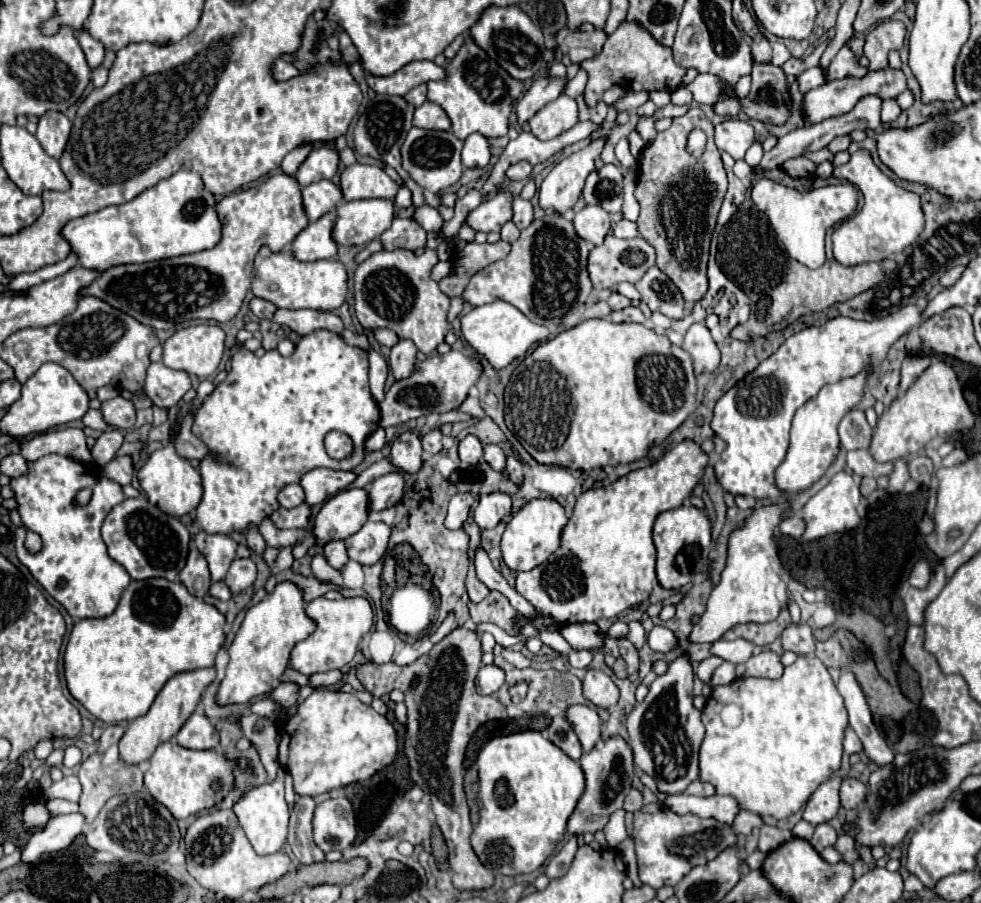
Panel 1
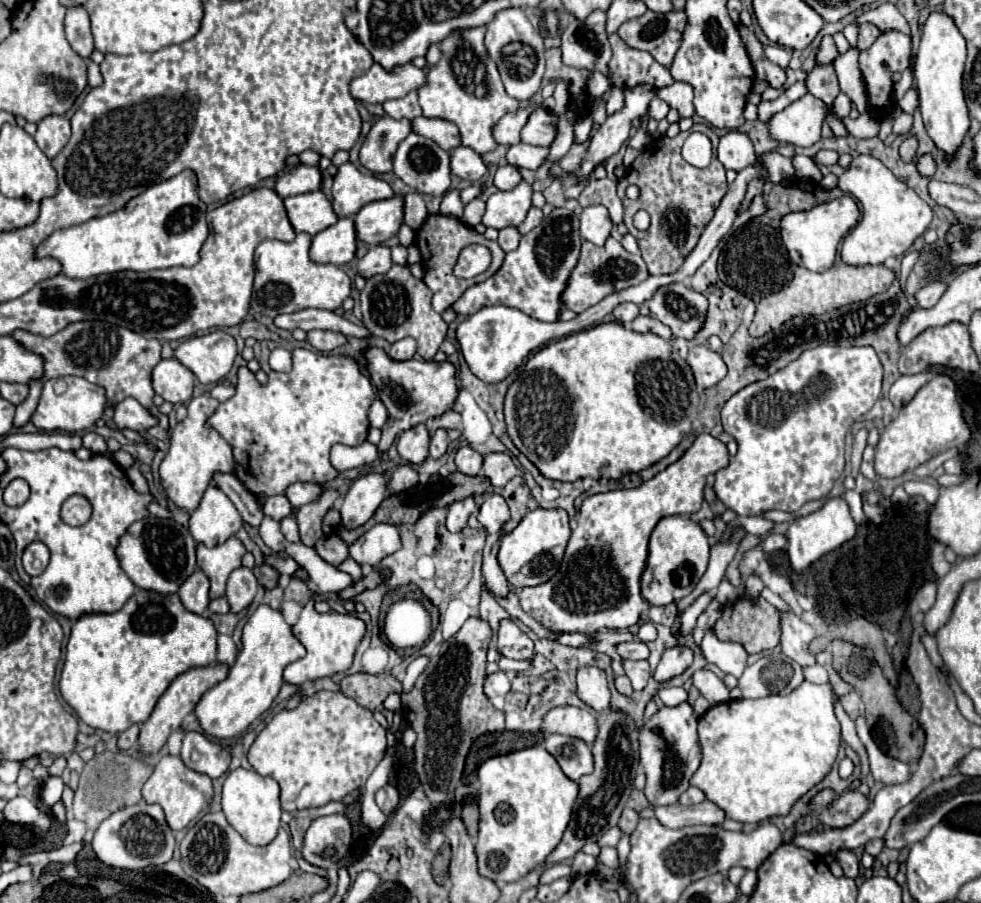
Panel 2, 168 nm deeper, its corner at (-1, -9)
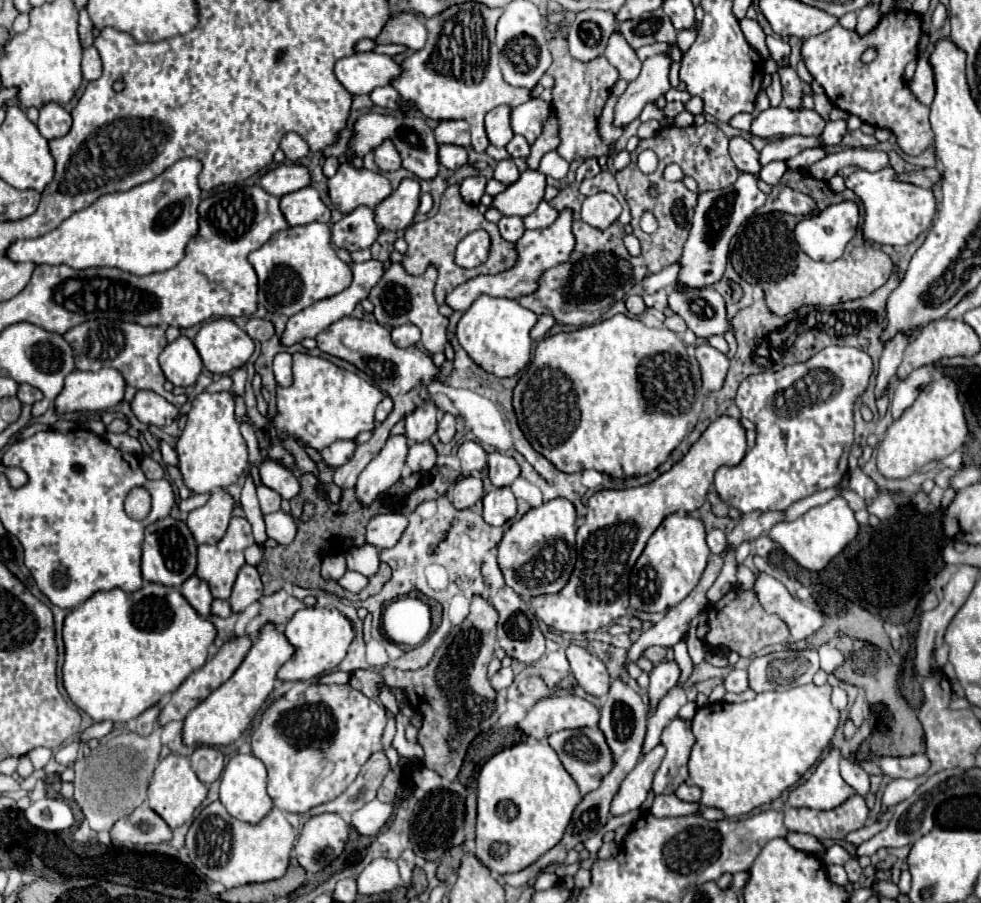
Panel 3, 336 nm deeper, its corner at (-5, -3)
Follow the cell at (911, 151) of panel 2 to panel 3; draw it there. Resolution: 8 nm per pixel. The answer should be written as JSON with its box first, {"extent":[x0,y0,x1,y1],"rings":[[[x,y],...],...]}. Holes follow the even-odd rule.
{"extent":[800,10,934,156],"rings":[[[890,10],[882,16],[878,26],[864,36],[836,24],[824,34],[806,38],[800,54],[808,72],[824,88],[828,100],[836,108],[858,116],[874,128],[890,130],[906,154],[918,156],[934,142],[934,132],[928,122],[930,106],[916,100],[904,80],[906,64],[918,56],[920,36],[922,20],[918,14],[912,10]],[[872,44],[878,48],[876,60],[870,64],[860,62],[860,48],[868,48]]]}

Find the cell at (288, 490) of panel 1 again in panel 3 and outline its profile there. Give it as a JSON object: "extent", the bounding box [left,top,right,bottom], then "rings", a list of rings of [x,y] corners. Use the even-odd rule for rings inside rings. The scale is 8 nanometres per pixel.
{"extent":[258,486,280,514],"rings":[[[258,486],[258,500],[260,500],[260,508],[262,508],[262,514],[272,514],[272,512],[278,512],[280,510],[280,494],[266,488],[266,486]]]}

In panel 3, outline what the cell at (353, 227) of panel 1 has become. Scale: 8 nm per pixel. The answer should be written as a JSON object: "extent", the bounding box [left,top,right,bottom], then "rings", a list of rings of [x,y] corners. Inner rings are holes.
{"extent":[376,178,420,230],"rings":[[[404,178],[400,186],[382,200],[376,210],[376,224],[384,230],[404,230],[412,224],[420,204],[420,182]]]}

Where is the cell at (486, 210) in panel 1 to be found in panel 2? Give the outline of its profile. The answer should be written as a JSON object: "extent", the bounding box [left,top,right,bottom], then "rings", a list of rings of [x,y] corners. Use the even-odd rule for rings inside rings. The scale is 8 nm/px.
{"extent":[482,182,532,230],"rings":[[[520,182],[514,190],[508,192],[494,192],[486,202],[486,214],[482,216],[482,224],[496,230],[502,230],[506,226],[518,226],[532,206],[530,196],[532,186],[528,182]]]}

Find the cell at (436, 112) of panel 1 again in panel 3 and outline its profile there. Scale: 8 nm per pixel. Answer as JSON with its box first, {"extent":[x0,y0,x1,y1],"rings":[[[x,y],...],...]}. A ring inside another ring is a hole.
{"extent":[434,120,470,148],"rings":[[[446,120],[440,122],[434,130],[438,144],[456,144],[470,148],[470,126],[464,120]]]}

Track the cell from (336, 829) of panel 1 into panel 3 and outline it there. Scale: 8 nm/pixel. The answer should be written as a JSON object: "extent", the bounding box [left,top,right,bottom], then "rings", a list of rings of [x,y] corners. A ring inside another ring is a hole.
{"extent":[294,814,348,874],"rings":[[[338,814],[312,816],[296,840],[294,852],[306,874],[316,874],[334,862],[348,840],[348,824]]]}

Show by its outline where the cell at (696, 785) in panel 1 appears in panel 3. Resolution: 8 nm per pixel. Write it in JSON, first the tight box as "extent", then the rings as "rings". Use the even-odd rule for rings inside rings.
{"extent":[674,784,700,802],"rings":[[[682,784],[674,794],[684,802],[698,802],[700,800],[700,790],[696,786],[688,786],[688,784]]]}

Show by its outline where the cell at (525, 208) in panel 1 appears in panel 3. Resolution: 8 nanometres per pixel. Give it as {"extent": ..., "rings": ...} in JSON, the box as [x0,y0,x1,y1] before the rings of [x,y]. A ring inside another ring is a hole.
{"extent":[524,200,560,228],"rings":[[[542,200],[540,206],[530,216],[524,218],[524,224],[526,224],[526,228],[546,228],[558,218],[558,214],[560,214],[558,210],[554,210],[548,202]]]}

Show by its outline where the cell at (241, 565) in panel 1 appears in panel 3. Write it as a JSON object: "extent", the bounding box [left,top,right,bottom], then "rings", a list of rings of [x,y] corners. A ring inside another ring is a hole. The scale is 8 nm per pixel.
{"extent":[228,564,262,612],"rings":[[[244,564],[242,570],[238,572],[232,596],[228,600],[232,606],[232,612],[240,612],[260,598],[262,598],[262,582],[260,582],[258,570],[250,564]]]}

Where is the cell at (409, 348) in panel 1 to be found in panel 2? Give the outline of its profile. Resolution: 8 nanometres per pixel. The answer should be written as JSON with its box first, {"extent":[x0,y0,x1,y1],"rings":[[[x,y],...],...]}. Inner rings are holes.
{"extent":[388,338,416,362],"rings":[[[404,338],[404,340],[394,342],[392,348],[390,348],[390,352],[388,352],[388,356],[392,360],[398,360],[398,362],[410,360],[410,358],[414,358],[414,354],[416,354],[416,342],[414,342],[414,338]]]}

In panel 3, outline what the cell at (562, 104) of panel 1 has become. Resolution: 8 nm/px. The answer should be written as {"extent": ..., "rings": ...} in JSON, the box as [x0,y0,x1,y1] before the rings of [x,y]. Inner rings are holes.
{"extent":[510,98,548,144],"rings":[[[530,98],[522,106],[512,108],[510,112],[510,126],[514,134],[524,136],[530,144],[540,136],[544,122],[548,120],[548,102],[540,98]]]}

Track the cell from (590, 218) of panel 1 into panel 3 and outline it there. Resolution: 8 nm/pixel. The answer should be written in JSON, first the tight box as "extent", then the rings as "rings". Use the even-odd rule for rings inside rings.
{"extent":[580,192,622,228],"rings":[[[598,192],[594,196],[588,196],[584,202],[582,202],[582,212],[580,212],[580,218],[584,222],[588,222],[590,226],[594,228],[608,228],[612,222],[618,220],[622,212],[622,206],[620,202],[608,194],[608,192]]]}

